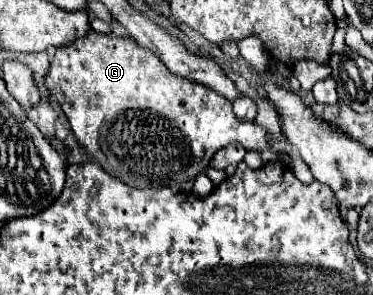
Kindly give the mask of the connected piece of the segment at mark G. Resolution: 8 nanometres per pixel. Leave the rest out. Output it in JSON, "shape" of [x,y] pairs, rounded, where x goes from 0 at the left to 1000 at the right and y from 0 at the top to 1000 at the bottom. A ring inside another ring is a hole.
{"shape":[[[241,112],[236,125],[214,132],[214,139],[198,139],[193,153],[172,153],[172,159],[155,159],[150,166],[150,186],[134,214],[134,241],[129,254],[118,261],[118,295],[129,308],[129,322],[161,356],[161,369],[172,376],[172,390],[182,397],[188,410],[188,437],[198,451],[198,464],[214,478],[214,492],[231,498],[231,512],[241,525],[252,525],[263,539],[263,553],[290,580],[290,593],[322,607],[327,620],[349,627],[349,634],[413,634],[413,641],[434,641],[434,634],[450,634],[461,641],[466,654],[509,654],[515,641],[515,614],[531,600],[536,580],[547,580],[563,553],[563,539],[574,532],[574,519],[584,505],[595,505],[601,492],[617,492],[617,485],[643,485],[660,512],[708,512],[724,498],[724,451],[692,424],[686,410],[643,410],[627,376],[622,376],[622,342],[611,342],[606,329],[584,322],[579,308],[558,302],[552,288],[536,288],[525,275],[509,275],[509,268],[493,268],[472,247],[461,247],[413,180],[397,180],[397,166],[381,166],[375,153],[365,153],[365,139],[354,139],[349,125],[316,125],[306,112],[290,112],[290,119],[268,119],[268,112]]]}

